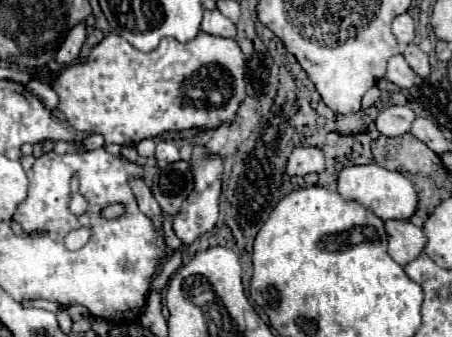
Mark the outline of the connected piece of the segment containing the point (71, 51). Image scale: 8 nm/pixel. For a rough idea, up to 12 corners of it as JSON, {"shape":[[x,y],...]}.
{"shape":[[77,24],[65,38],[55,60],[71,64],[85,42],[85,24]]}

